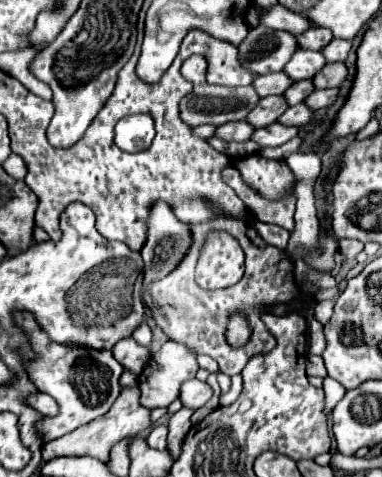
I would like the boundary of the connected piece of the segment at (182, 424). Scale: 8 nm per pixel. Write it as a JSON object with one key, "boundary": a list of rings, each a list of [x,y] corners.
{"boundary":[[[182,407],[178,413],[174,413],[168,421],[168,427],[170,427],[170,433],[168,433],[168,451],[174,453],[174,459],[180,457],[180,451],[182,451],[182,441],[190,429],[190,417],[192,417],[192,409],[186,409]]]}

